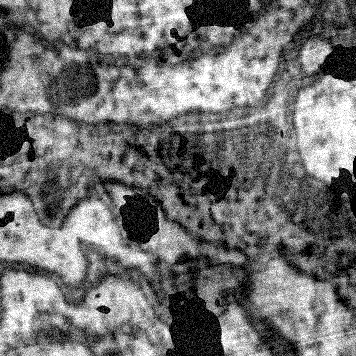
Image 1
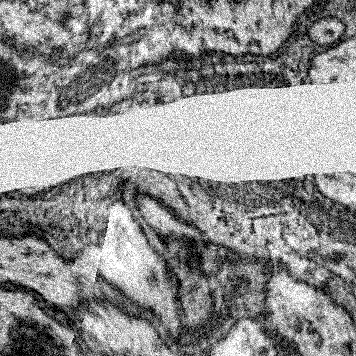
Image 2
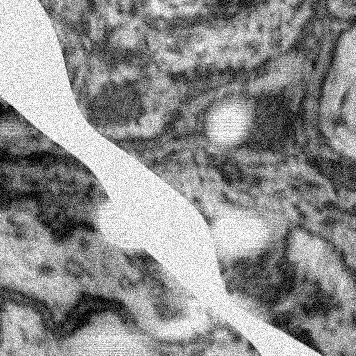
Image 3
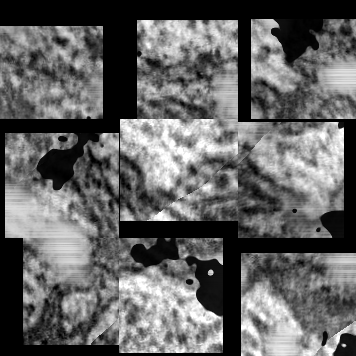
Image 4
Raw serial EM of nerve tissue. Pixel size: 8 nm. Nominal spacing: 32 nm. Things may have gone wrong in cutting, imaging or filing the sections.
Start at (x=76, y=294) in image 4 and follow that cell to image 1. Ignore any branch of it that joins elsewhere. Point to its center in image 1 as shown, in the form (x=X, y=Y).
(x=316, y=53)

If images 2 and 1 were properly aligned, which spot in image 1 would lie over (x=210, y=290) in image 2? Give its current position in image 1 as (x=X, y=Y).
(x=198, y=275)

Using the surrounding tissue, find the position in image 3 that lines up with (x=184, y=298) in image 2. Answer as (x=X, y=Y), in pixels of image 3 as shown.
(x=156, y=299)

